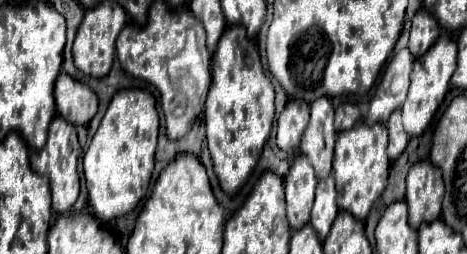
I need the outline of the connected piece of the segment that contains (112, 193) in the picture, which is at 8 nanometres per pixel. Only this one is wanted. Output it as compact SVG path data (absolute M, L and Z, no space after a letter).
M128 88L114 94L98 132L84 154L84 176L88 200L98 220L110 220L128 214L146 196L154 170L154 152L158 142L158 112L150 90Z

